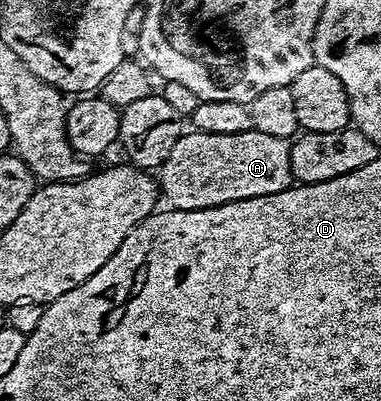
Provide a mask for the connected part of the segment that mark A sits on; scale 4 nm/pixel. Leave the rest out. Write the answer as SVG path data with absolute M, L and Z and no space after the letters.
M190 130L179 138L176 146L172 146L172 154L168 154L156 179L165 203L167 200L170 203L167 205L179 212L219 208L248 198L260 198L291 187L290 146L291 141L287 138L276 138L272 134L260 134L253 130L244 134L208 134Z

